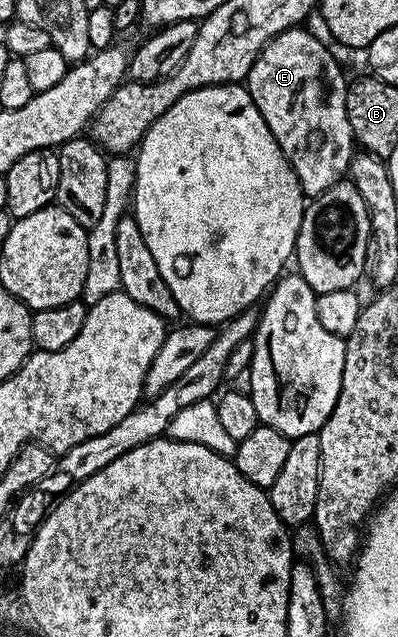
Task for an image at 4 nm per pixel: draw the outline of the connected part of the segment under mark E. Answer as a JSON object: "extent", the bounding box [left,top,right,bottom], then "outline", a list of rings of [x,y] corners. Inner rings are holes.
{"extent":[245,26,353,196],"outline":[[[306,26],[281,32],[253,61],[245,86],[253,97],[269,133],[281,145],[304,196],[325,193],[348,174],[353,154],[351,126],[345,109],[348,76],[343,76],[335,55]]]}

